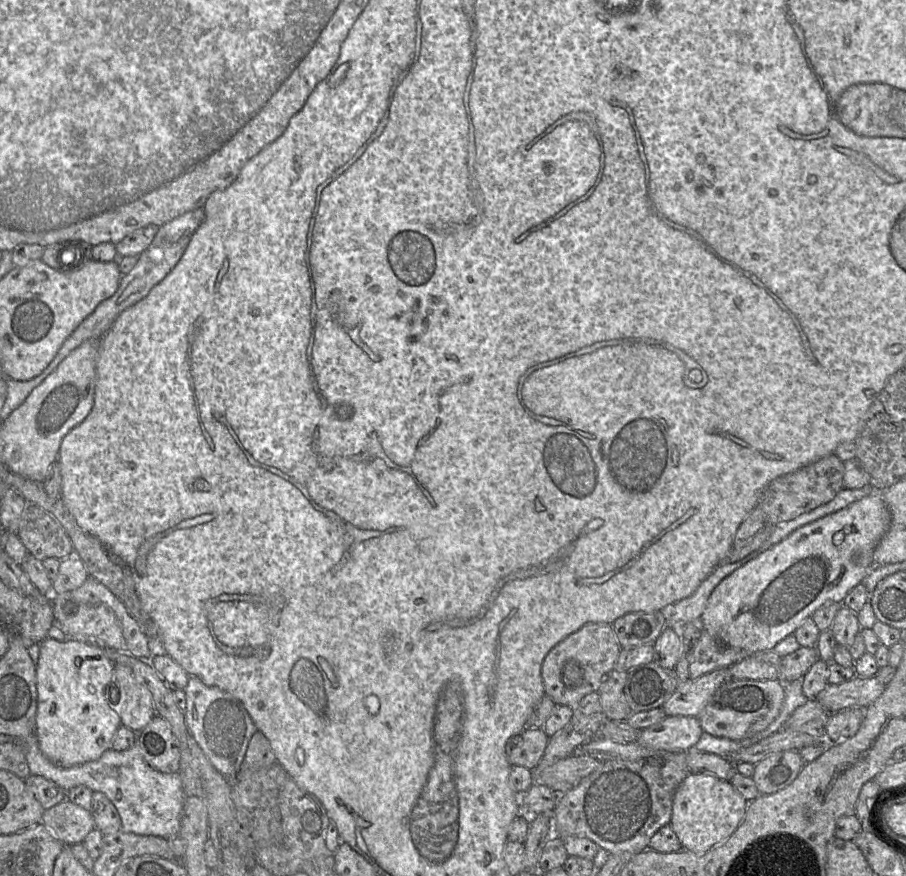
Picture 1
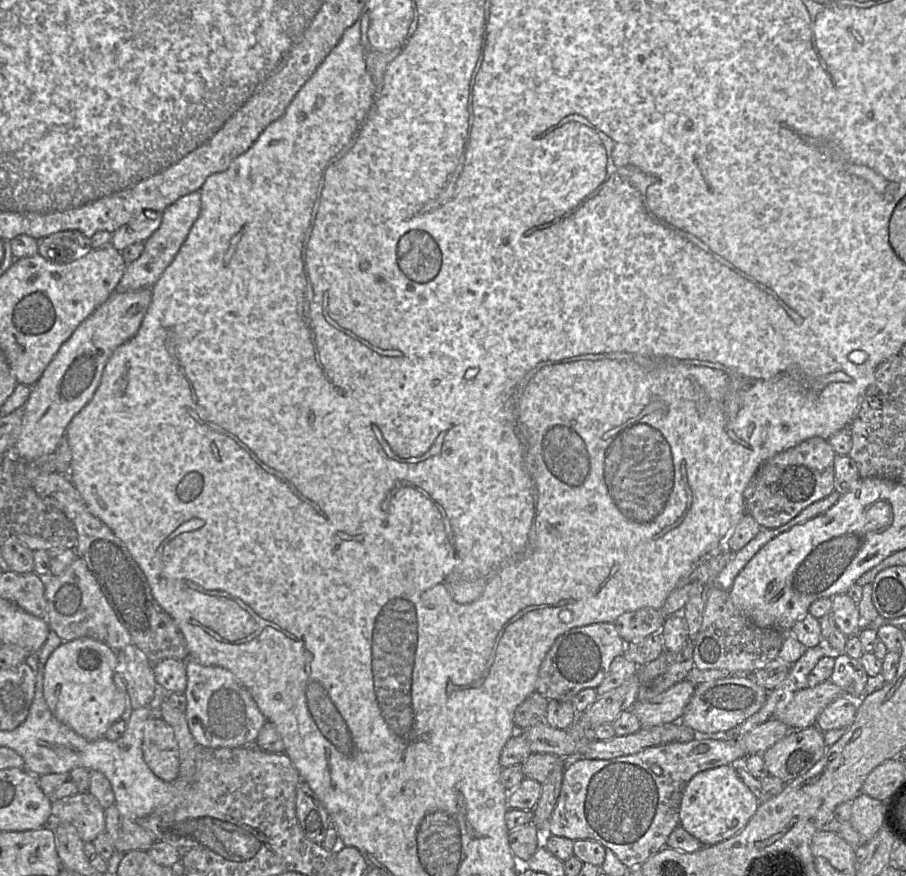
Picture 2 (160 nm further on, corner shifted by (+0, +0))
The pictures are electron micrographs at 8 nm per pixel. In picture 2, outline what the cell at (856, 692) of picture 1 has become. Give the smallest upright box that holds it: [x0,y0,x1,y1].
[771,680,844,730]

